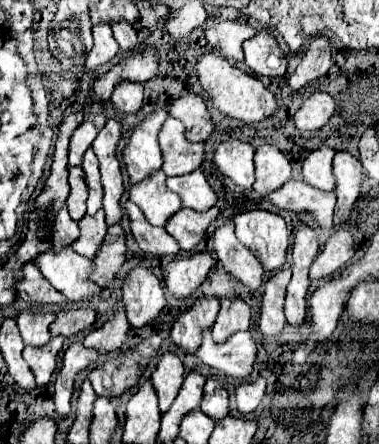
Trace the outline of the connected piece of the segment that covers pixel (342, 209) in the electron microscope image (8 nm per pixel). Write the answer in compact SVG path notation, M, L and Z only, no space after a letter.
M337 152L333 158L333 174L337 180L337 186L335 186L337 206L335 206L333 222L343 224L349 220L351 210L353 210L353 206L361 194L363 166L349 152Z

